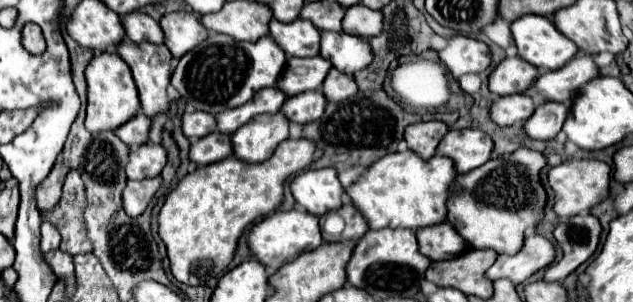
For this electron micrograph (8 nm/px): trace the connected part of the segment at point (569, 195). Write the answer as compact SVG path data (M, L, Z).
M570 159L570 161L564 161L562 165L552 167L548 171L548 183L556 193L554 211L564 221L564 219L570 219L578 213L590 211L594 205L598 205L602 201L602 197L608 195L610 167L602 161L596 161L596 159Z

